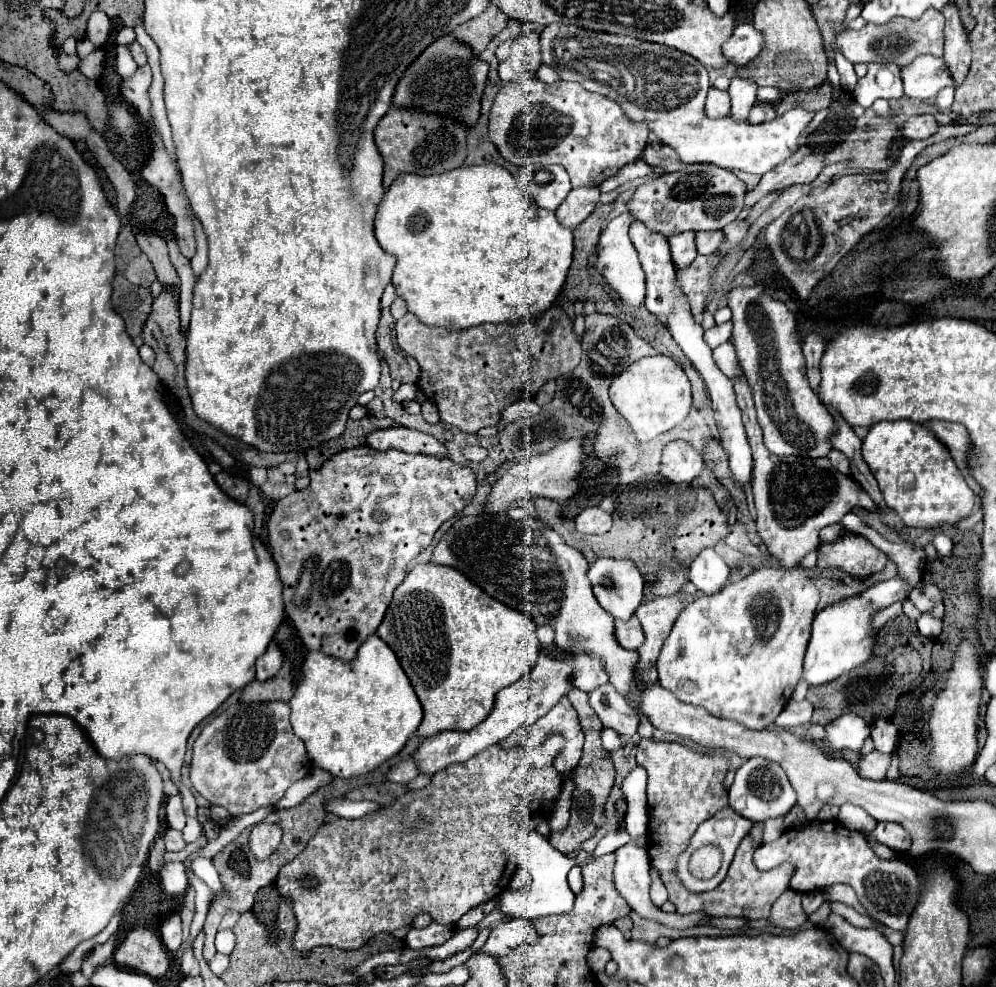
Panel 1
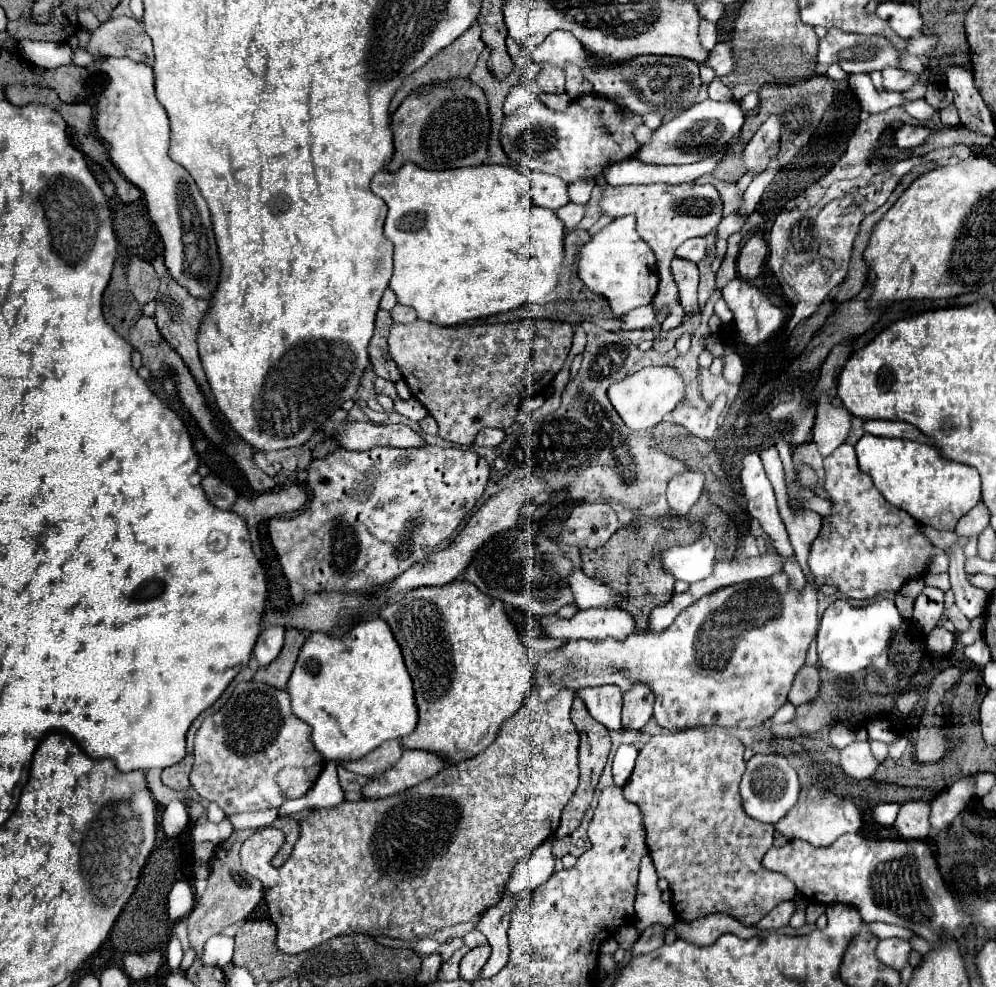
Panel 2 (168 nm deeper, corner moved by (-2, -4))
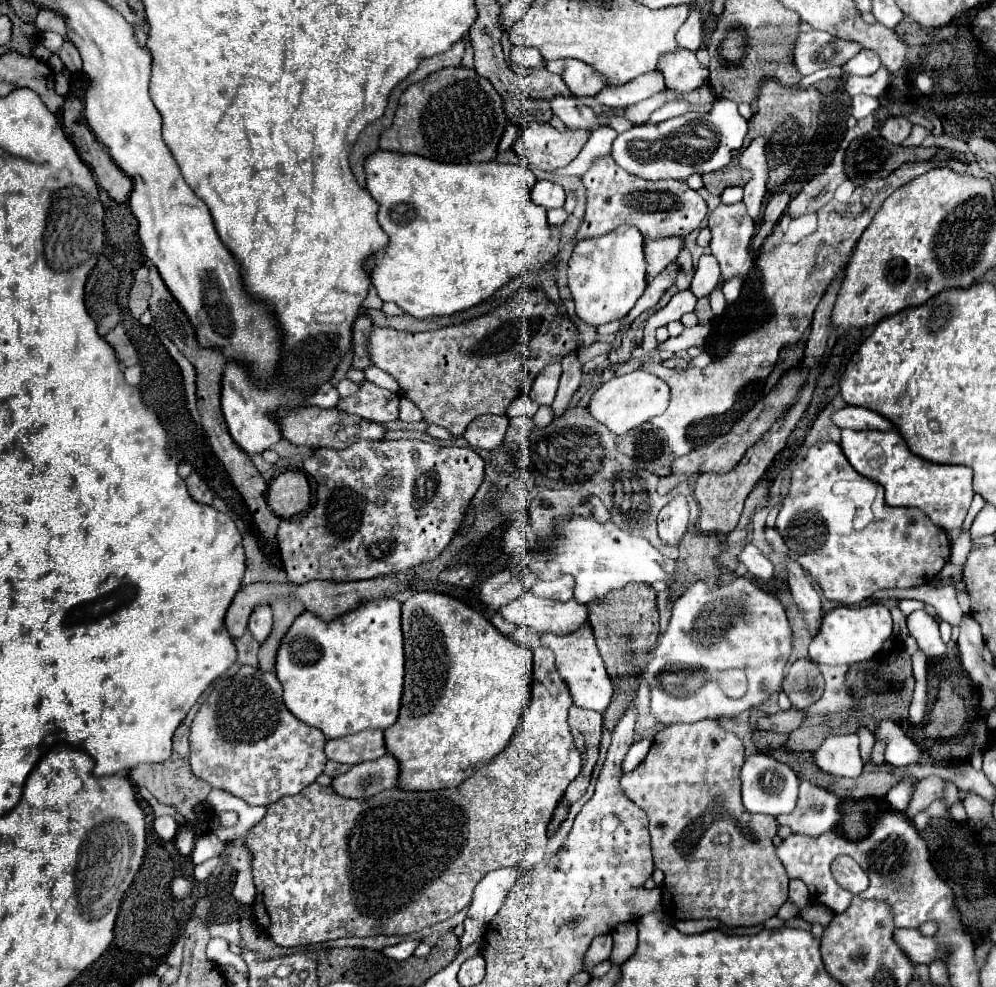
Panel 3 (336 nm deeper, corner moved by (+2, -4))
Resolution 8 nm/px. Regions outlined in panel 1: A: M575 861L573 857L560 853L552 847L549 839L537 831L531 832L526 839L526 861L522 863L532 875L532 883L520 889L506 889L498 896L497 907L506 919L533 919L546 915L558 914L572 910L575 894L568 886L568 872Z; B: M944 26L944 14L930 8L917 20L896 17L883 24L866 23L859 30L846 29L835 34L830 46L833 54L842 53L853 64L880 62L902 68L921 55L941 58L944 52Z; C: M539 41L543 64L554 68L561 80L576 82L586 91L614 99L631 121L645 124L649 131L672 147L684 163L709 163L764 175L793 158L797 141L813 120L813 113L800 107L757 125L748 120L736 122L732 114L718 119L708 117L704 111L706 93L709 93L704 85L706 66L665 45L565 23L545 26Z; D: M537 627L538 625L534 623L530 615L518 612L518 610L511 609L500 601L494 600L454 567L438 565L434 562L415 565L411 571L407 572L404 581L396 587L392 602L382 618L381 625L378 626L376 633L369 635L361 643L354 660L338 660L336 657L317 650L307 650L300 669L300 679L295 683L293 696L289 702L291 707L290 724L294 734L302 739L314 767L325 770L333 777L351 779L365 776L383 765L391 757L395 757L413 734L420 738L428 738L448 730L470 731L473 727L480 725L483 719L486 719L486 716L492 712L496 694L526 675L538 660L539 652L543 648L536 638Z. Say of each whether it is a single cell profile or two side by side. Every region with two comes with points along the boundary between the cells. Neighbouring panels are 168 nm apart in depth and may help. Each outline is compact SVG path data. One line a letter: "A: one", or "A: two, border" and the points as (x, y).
A: one
B: one
C: one
D: two, border (375, 633), (395, 653), (395, 657), (419, 700), (422, 717), (414, 731), (415, 733)

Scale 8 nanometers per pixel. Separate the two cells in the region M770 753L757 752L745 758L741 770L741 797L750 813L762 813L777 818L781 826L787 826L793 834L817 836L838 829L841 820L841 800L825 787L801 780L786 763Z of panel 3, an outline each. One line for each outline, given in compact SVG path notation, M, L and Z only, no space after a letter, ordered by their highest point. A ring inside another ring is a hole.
M757 752L745 758L741 770L741 797L744 807L750 813L762 813L779 817L792 813L797 804L801 779L786 763L770 753Z
M801 780L797 804L792 813L777 817L781 826L787 826L793 834L817 836L826 831L838 829L841 820L841 800L825 787L812 785L808 780Z

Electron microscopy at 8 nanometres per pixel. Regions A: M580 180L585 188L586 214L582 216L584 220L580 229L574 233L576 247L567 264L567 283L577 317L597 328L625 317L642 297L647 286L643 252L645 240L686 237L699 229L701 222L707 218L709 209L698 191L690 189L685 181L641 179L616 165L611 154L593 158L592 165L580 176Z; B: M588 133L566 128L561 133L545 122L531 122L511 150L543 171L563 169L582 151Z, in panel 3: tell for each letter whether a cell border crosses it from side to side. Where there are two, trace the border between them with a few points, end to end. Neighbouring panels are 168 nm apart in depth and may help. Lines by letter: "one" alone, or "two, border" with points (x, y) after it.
A: two, border (645, 239), (632, 224), (624, 224), (605, 234), (579, 241), (576, 244)
B: one

